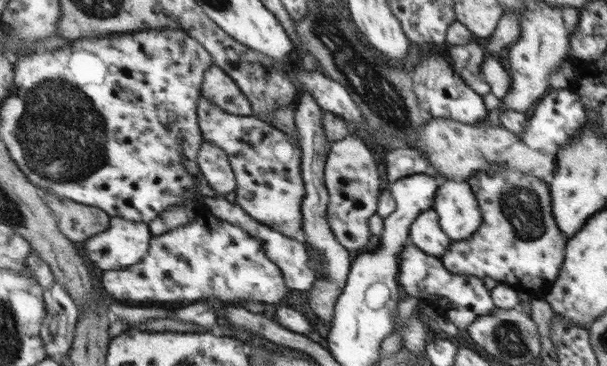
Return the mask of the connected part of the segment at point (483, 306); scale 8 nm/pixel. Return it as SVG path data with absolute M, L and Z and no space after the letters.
M411 241L407 242L400 258L399 282L406 296L418 298L420 301L431 298L440 300L447 310L448 319L459 330L467 329L478 316L489 314L496 307L490 290L485 287L481 278L449 272L439 257L423 252Z

